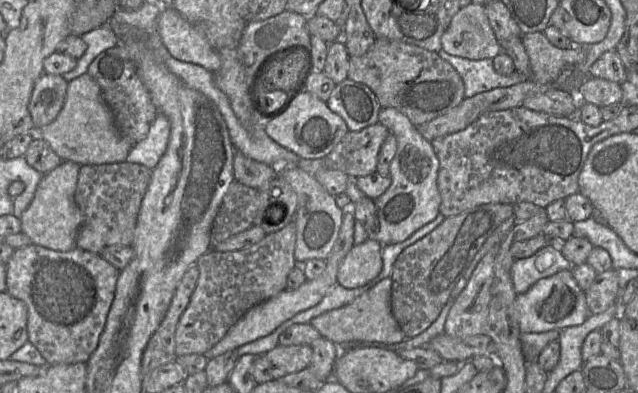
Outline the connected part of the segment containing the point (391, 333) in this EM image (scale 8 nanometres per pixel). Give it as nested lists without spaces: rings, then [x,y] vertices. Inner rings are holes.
[[[384,278],[350,304],[327,311],[313,318],[309,323],[322,337],[336,345],[366,341],[386,344],[400,343],[406,337],[392,314],[391,292],[392,279]]]

